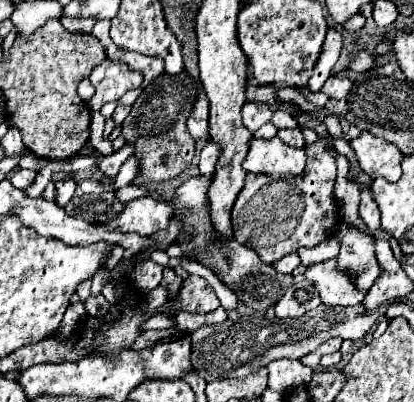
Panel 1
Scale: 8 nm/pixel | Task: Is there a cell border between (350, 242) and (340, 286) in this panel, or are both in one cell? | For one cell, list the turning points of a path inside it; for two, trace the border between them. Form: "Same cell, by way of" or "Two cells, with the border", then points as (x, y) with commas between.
Two cells, with the border (336, 258), (336, 267), (340, 271), (342, 271), (342, 273), (348, 275), (348, 277), (352, 280), (352, 285), (356, 288), (356, 291), (366, 292)

